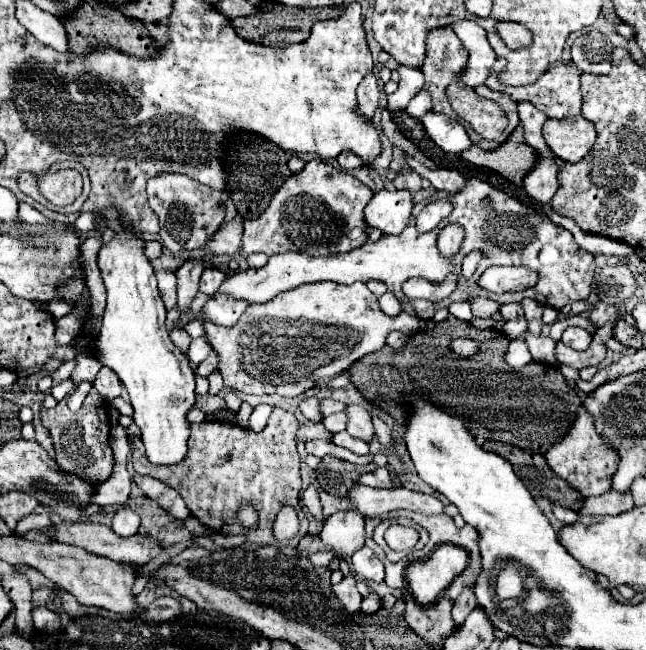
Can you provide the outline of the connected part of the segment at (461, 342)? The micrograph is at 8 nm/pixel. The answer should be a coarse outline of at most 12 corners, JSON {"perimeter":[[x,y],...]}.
{"perimeter":[[459,338],[451,344],[453,352],[471,356],[477,352],[477,342]]}

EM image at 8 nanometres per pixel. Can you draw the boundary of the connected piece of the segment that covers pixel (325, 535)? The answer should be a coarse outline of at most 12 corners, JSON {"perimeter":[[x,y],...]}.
{"perimeter":[[353,510],[325,520],[319,538],[335,554],[327,566],[365,546],[365,518]]}

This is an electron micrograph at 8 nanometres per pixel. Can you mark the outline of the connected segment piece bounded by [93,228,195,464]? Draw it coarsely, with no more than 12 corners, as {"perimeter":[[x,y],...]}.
{"perimeter":[[143,238],[99,250],[93,352],[117,372],[147,458],[187,454],[195,374],[169,340]]}

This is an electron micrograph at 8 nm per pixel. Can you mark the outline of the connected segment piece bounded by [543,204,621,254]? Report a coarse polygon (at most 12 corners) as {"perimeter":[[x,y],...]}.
{"perimeter":[[543,206],[555,224],[569,228],[591,254],[619,254],[621,242],[583,232],[571,218]]}

